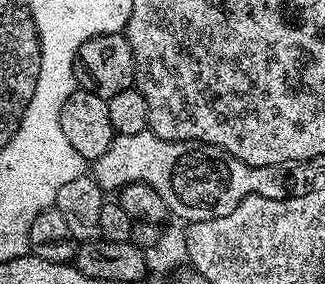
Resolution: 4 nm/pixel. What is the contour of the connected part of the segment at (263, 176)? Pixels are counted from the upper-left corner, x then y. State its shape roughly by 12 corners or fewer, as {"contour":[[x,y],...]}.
{"contour":[[149,129],[93,161],[104,192],[157,189],[187,225],[250,195],[282,199],[279,167]]}

